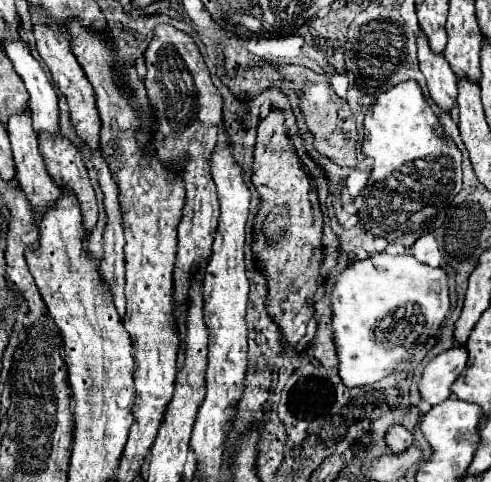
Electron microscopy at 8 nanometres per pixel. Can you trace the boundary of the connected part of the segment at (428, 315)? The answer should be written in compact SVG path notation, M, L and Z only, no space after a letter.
M379 253L363 261L355 261L337 277L337 285L331 293L333 309L333 335L339 357L339 375L347 387L371 385L389 373L395 363L413 355L415 347L425 345L439 331L443 319L451 307L447 271L441 267L429 267L417 261L413 255L387 255Z

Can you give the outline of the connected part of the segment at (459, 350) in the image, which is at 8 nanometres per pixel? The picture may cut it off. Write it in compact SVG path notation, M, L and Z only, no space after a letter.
M455 345L437 355L423 371L419 391L423 401L437 405L451 397L451 385L457 381L461 371L467 367L467 349Z

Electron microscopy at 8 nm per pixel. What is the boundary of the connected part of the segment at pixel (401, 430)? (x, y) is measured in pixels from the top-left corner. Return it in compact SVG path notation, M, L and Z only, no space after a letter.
M395 425L387 431L385 441L395 453L405 453L413 445L413 433L407 431L403 425Z

